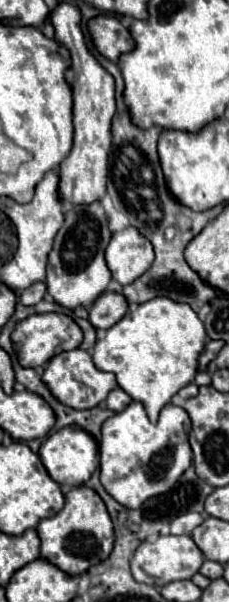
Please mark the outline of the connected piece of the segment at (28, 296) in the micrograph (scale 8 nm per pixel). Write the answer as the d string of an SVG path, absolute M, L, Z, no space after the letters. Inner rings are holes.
M36 282L36 284L28 286L26 290L22 290L22 294L20 294L20 304L22 304L22 306L34 306L34 304L38 304L38 302L44 298L44 294L46 294L46 284Z

